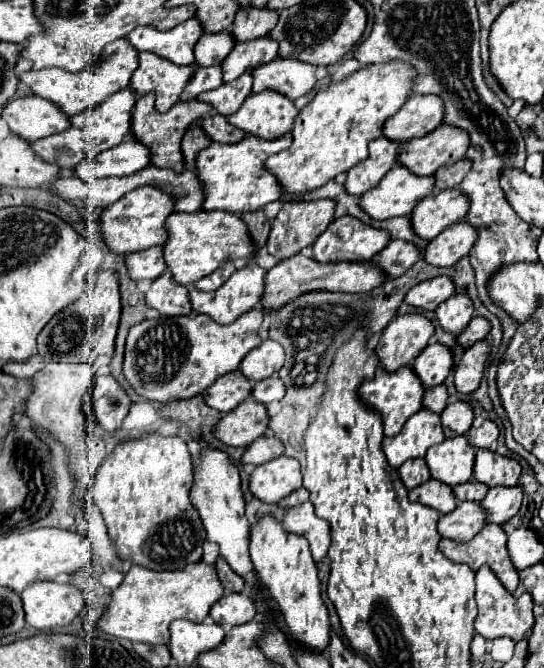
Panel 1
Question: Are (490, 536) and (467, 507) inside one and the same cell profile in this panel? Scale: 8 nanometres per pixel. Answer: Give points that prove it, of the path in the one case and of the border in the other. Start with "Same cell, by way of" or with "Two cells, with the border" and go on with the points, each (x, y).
Two cells, with the border (442, 538), (450, 539), (457, 543), (468, 543), (471, 539), (475, 538), (475, 535), (479, 534), (479, 531), (482, 531), (486, 524)

